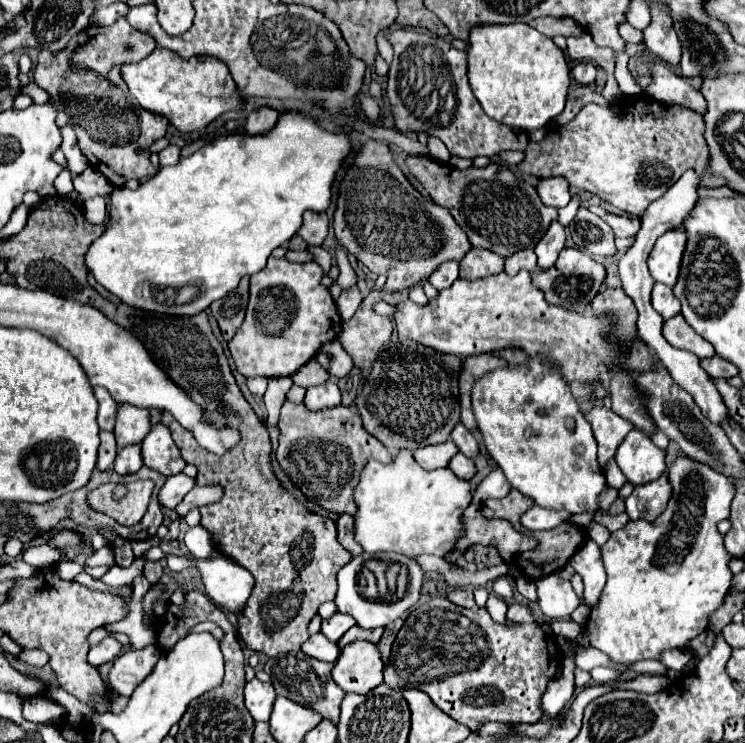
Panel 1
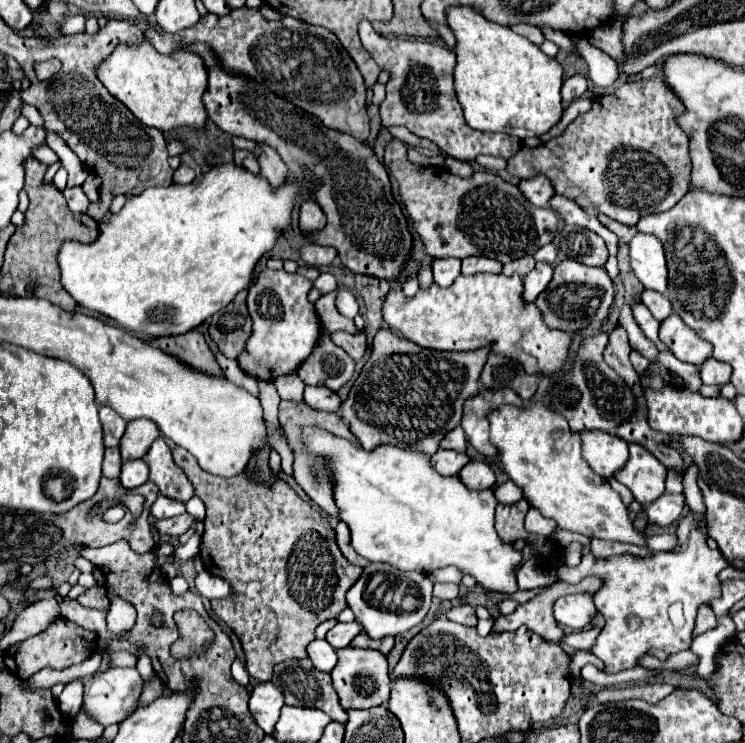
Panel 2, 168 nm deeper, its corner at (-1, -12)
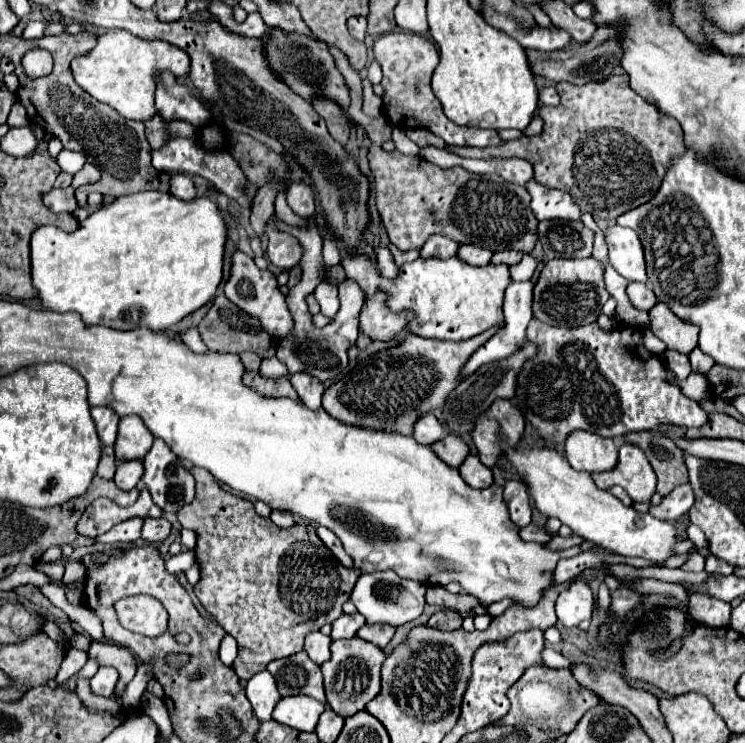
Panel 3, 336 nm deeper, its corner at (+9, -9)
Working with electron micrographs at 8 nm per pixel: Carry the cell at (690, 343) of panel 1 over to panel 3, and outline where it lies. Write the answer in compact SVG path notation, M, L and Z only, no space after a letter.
M658 301L650 309L650 327L658 339L666 343L668 349L676 349L688 355L698 345L698 325L676 317L670 307Z

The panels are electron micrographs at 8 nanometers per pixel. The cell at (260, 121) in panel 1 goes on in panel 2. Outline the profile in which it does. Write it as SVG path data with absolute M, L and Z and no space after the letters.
M266 142L258 144L258 162L260 162L260 174L272 184L280 186L288 178L288 168L284 160L278 156L278 152L268 146Z

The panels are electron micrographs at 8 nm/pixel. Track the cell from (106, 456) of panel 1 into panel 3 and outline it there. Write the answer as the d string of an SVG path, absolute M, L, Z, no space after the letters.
M104 447L102 449L102 459L98 465L98 475L102 479L112 479L116 473L116 457L114 457L114 449L112 447Z

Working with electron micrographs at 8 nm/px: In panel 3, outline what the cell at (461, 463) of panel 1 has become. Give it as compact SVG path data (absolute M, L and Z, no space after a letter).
M470 455L462 465L460 465L460 475L462 479L476 489L484 489L492 485L492 471L488 467L484 467L480 463L480 459L476 455Z

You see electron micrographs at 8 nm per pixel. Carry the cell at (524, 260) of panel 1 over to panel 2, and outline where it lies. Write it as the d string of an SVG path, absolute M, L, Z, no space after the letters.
M524 256L520 260L514 260L510 264L504 264L504 274L506 276L512 276L512 274L520 274L520 276L526 276L532 268L534 268L536 260L532 256Z

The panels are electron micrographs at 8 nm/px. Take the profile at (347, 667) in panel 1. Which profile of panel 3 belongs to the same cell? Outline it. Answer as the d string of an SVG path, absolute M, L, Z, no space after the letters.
M360 613L342 615L332 623L330 637L340 639L340 641L332 641L332 645L330 645L332 657L322 665L322 673L324 673L326 703L340 717L352 717L354 713L362 711L368 705L368 701L372 701L372 697L376 697L376 693L380 691L380 667L382 667L386 655L382 653L380 647L376 647L360 637L354 637L356 631L364 623L366 623L366 619Z

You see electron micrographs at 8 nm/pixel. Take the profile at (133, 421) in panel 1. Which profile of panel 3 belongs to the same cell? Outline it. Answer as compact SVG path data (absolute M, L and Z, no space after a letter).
M128 415L120 419L118 427L118 439L116 439L116 459L118 461L132 461L132 459L144 459L144 455L152 447L152 433L148 433L148 427L142 425L140 417Z

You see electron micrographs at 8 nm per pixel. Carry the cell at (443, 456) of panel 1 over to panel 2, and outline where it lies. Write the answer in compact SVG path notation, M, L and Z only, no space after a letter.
M438 450L434 456L430 456L430 462L438 474L456 476L462 470L462 466L470 462L470 456L454 452L454 450Z

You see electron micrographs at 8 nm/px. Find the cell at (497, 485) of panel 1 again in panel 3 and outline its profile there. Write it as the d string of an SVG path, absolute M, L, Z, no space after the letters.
M508 481L504 487L504 501L510 511L510 519L518 527L526 527L532 521L532 505L528 497L528 489L524 483Z

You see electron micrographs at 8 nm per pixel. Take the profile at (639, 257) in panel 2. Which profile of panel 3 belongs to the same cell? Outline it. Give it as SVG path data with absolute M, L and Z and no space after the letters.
M612 225L604 229L604 239L608 245L610 265L628 281L646 283L644 251L638 235L632 229Z

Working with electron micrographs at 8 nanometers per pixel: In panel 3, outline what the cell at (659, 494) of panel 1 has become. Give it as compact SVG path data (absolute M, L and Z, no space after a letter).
M684 483L684 485L678 485L668 497L664 497L658 507L650 507L650 513L664 521L676 521L682 515L686 515L692 505L694 505L692 485Z

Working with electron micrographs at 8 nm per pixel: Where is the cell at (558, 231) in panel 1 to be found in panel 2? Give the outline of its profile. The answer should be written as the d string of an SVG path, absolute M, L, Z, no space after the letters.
M536 262L534 270L530 274L524 276L524 300L526 302L534 302L536 296L548 286L548 282L552 280L554 268L548 262Z

